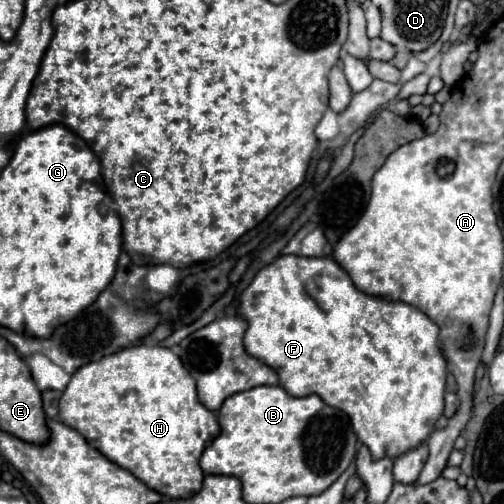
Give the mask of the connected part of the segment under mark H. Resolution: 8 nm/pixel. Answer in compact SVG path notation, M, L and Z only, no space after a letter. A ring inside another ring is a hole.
M160 345L126 347L80 367L60 397L58 421L80 431L80 435L84 435L84 439L112 463L128 469L142 483L154 491L162 491L168 499L188 499L200 491L204 481L204 473L198 465L200 455L206 445L220 435L216 415L198 401L196 381L184 369L180 359Z

